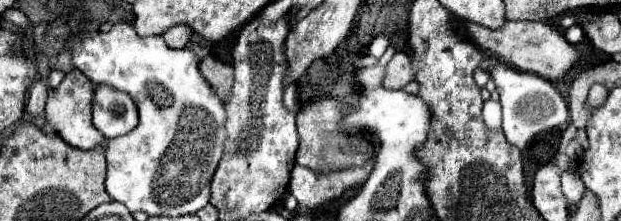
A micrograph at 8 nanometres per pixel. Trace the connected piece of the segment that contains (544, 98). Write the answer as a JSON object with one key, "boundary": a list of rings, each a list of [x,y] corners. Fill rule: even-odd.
{"boundary":[[[489,61],[489,73],[497,85],[497,91],[501,95],[501,107],[503,107],[503,133],[507,141],[519,149],[525,149],[525,145],[541,131],[553,129],[557,125],[563,125],[569,121],[569,109],[559,95],[559,91],[551,85],[551,81],[533,75],[515,71],[503,63]]]}

